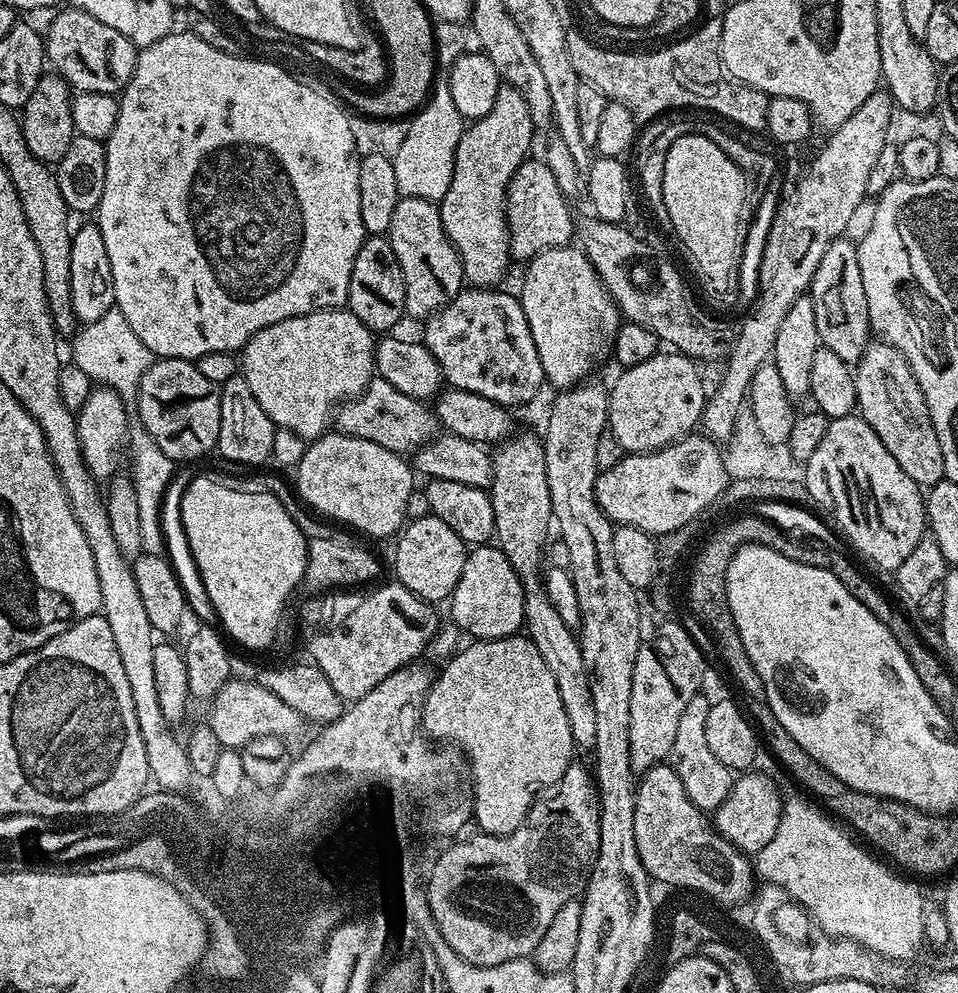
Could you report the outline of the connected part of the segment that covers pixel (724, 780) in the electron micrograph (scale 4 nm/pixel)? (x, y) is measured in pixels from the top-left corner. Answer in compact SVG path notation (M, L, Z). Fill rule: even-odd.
M704 694L694 696L687 703L675 733L670 763L678 778L682 778L682 786L686 786L686 798L690 798L690 802L694 802L694 806L701 808L705 814L712 814L722 806L722 802L726 802L732 789L734 772L733 769L722 766L722 762L714 758L710 746L706 746L704 723L710 700L704 696Z

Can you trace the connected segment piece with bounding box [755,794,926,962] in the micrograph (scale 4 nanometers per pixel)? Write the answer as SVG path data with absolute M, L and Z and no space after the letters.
M799 795L783 797L784 809L780 815L778 830L774 832L774 838L770 838L770 842L766 842L766 846L762 846L762 850L755 853L759 875L799 896L804 900L804 905L811 908L811 913L819 916L822 926L832 929L832 932L851 936L854 942L874 950L888 960L903 962L902 960L910 959L919 950L920 944L922 948L925 943L922 926L925 893L920 893L911 884L911 879L897 874L883 859L875 860L867 847L859 848L855 844L857 841L827 811L817 807L807 795Z

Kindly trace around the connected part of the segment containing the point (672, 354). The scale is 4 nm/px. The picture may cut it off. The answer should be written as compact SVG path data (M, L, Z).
M675 350L664 351L646 358L646 362L638 366L623 369L616 385L611 385L607 431L624 447L625 453L657 452L667 444L684 439L695 429L692 427L700 424L706 388L704 392L700 372L696 369L699 367Z

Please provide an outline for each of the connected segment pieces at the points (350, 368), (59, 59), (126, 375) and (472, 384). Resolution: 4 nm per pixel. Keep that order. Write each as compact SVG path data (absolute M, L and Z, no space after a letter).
M347 307L324 308L320 312L274 322L258 330L258 334L251 336L242 349L242 374L254 398L258 398L258 406L266 410L277 428L290 430L304 441L311 442L329 431L334 405L360 395L374 379L376 342L377 337L365 324L358 322L356 315L349 312Z
M69 6L65 12L57 11L44 39L44 54L55 75L63 76L68 87L76 92L93 92L116 96L134 78L138 49L126 34L118 34L106 22L98 22L94 14Z
M113 310L98 318L98 322L81 327L72 338L71 363L91 376L97 385L113 388L124 399L129 413L136 414L138 386L142 382L142 374L146 374L148 367L154 363L154 357L146 342L142 342L142 338L134 334L130 322L126 322L120 312Z
M465 287L442 310L423 321L422 342L438 362L441 377L451 387L470 390L470 394L482 394L482 398L490 398L490 402L505 406L528 404L546 384L538 346L534 346L534 334L530 334L530 322L526 322L519 299L513 293L511 296L508 292L496 291L500 290Z

